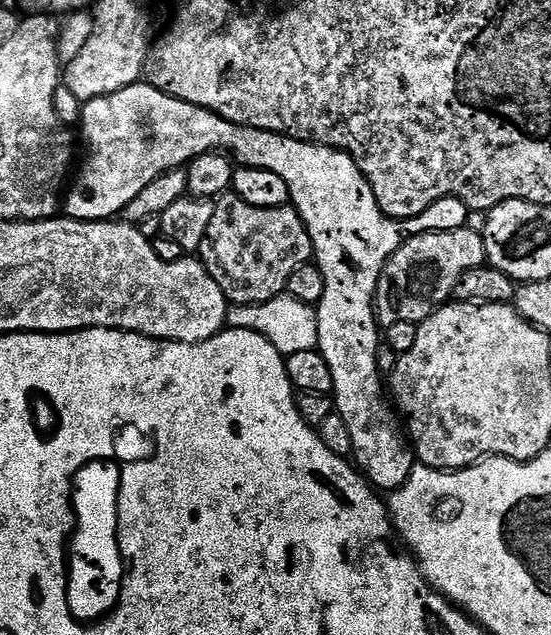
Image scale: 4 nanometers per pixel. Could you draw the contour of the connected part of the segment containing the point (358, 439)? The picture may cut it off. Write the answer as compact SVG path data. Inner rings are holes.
M145 81L135 83L132 87L126 87L112 95L86 100L83 105L82 127L83 139L87 142L87 164L84 165L79 180L75 184L72 182L66 192L65 215L68 219L114 220L127 208L129 201L133 201L133 197L137 197L137 193L141 193L141 189L149 185L149 181L153 181L166 171L186 168L191 160L205 154L206 151L229 152L236 164L273 169L277 177L284 179L285 185L289 185L290 206L299 212L301 221L307 226L315 250L314 262L318 263L325 277L325 293L317 304L319 317L317 350L325 357L333 373L333 407L345 421L349 437L353 437L351 455L363 478L380 492L390 493L405 485L405 481L409 481L411 470L417 466L417 460L405 434L404 424L385 394L385 379L380 375L377 365L381 328L375 317L375 290L383 266L387 264L394 251L403 244L405 237L421 235L424 231L448 231L465 227L469 208L460 199L450 195L438 199L433 206L412 219L404 219L402 222L390 219L377 205L377 197L373 197L373 189L367 184L367 178L347 152L337 147L323 147L320 143L290 139L287 135L278 135L272 131L231 124L217 113L161 93L161 89L151 87Z

